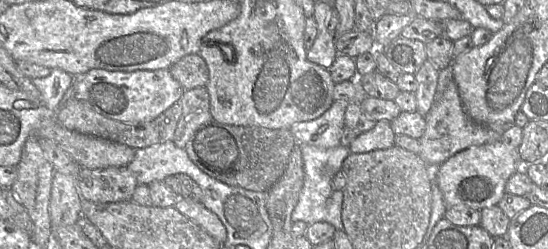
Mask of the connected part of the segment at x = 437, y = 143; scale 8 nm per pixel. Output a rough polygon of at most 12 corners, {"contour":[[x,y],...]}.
{"contour":[[454,80],[435,94],[418,155],[440,165],[499,141],[506,128],[473,121]]}

